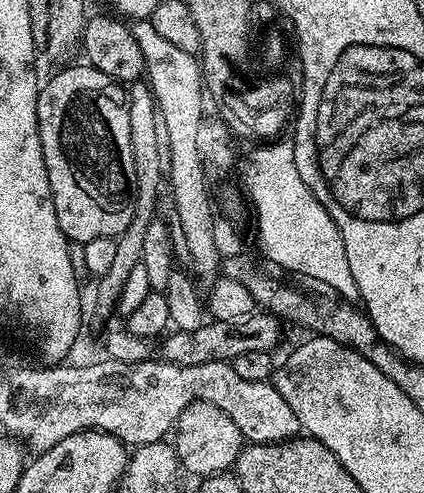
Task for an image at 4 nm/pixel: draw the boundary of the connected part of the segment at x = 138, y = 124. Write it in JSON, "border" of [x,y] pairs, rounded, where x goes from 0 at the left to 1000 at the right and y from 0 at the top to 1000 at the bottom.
{"border":[[[344,164],[311,168],[300,183],[302,233],[307,237],[309,304],[318,331],[321,353],[321,414],[318,436],[292,471],[276,479],[269,529],[259,550],[231,562],[224,588],[224,633],[238,643],[252,643],[276,623],[281,600],[288,598],[290,578],[300,572],[309,546],[330,538],[340,481],[347,479],[349,456],[363,450],[370,434],[370,406],[380,373],[389,369],[389,320],[380,290],[380,264],[370,227],[368,199]]]}

